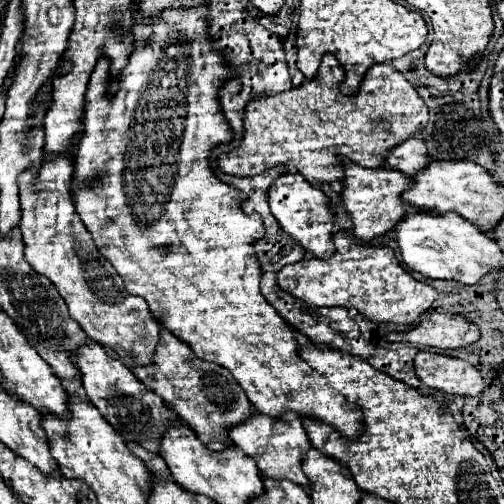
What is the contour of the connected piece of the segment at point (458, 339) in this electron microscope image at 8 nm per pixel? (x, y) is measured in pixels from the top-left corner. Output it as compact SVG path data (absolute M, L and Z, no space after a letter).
M434 313L426 315L420 327L404 333L404 341L414 345L436 347L436 349L460 349L480 339L480 329L466 321L462 315L454 313Z

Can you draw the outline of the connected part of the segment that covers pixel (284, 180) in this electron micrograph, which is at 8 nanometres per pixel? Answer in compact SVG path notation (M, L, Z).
M300 173L278 177L268 191L268 203L278 225L300 245L304 245L306 251L314 253L314 257L328 259L336 253L336 245L332 241L334 213L330 209L330 199L318 187L312 187Z

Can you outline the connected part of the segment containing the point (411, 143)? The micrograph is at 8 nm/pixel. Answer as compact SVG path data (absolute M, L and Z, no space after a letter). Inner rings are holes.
M408 139L408 143L402 143L400 147L394 147L390 151L386 163L390 165L390 169L398 169L414 177L430 163L428 147L424 145L422 139Z

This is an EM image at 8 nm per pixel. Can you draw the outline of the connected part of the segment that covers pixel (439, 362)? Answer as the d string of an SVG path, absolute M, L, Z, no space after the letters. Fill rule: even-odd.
M420 351L414 359L414 369L424 385L450 395L478 395L484 389L478 369L462 359Z

